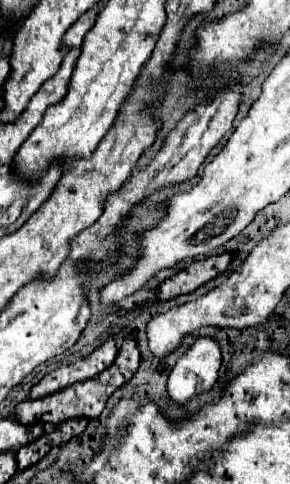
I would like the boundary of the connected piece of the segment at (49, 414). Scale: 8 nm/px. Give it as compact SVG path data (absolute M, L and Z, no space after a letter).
M130 333L130 335L124 339L124 343L122 343L122 347L120 347L120 351L118 351L114 363L112 363L106 371L102 371L102 373L96 375L94 379L86 379L86 381L82 381L82 383L74 383L74 385L70 385L70 387L66 387L66 389L62 389L62 391L56 391L56 393L52 393L52 395L46 395L46 397L42 397L42 399L26 399L26 401L22 401L22 403L16 407L16 417L18 417L18 421L22 421L24 425L32 425L32 423L36 423L36 421L60 425L62 421L66 421L66 419L76 419L76 417L96 419L96 417L102 413L102 409L104 409L108 397L110 397L118 387L122 387L126 381L130 381L130 377L136 373L138 365L140 365L140 351L138 351L138 345L136 345L136 337Z

